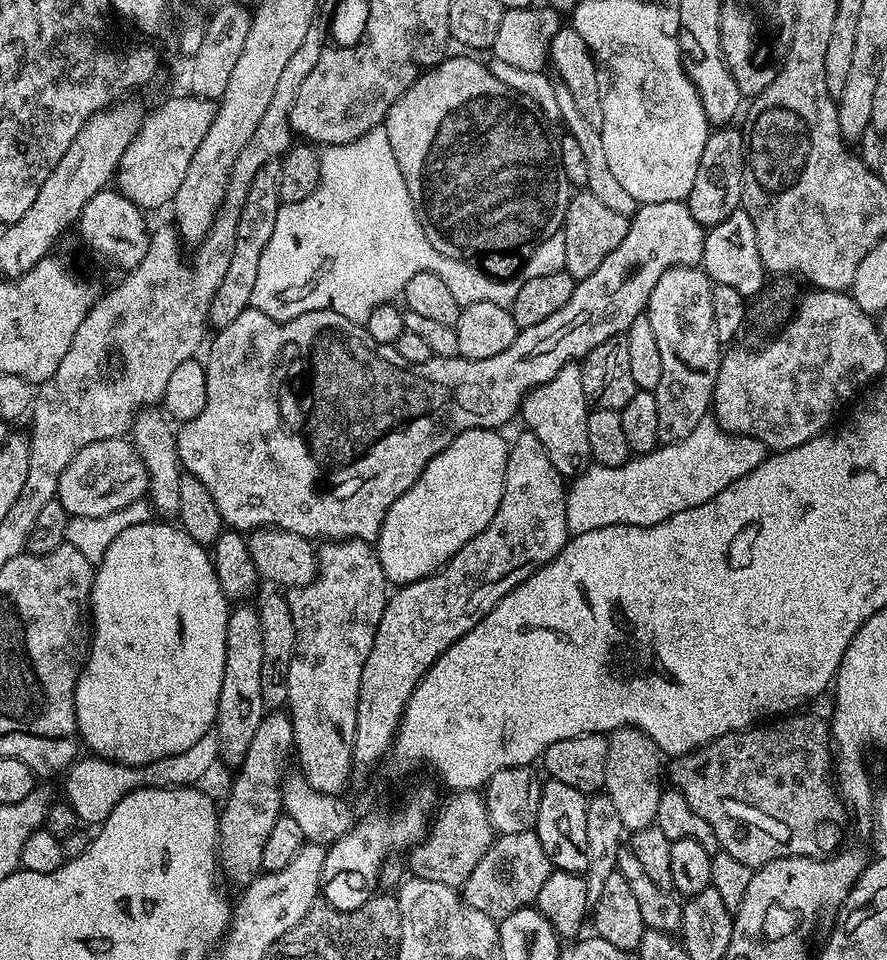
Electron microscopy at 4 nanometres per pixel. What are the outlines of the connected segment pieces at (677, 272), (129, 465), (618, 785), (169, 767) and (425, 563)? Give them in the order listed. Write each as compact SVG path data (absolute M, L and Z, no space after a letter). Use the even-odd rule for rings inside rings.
M703 267L671 268L662 274L662 278L658 278L658 286L654 286L654 294L650 294L648 299L646 315L650 318L650 326L658 342L658 354L662 358L662 379L658 381L655 391L660 444L682 442L682 438L687 438L694 431L694 426L698 426L698 422L709 415L722 355L718 334L714 334L713 287Z
M115 436L102 442L90 442L66 466L58 482L56 499L66 506L69 517L102 518L102 514L114 514L130 502L148 496L148 471L133 446L131 439Z
M617 728L608 736L603 791L610 802L614 802L614 810L618 810L618 818L629 833L655 825L658 798L662 791L660 760L662 761L660 747L645 732L636 728Z
M215 731L208 732L190 750L182 750L182 754L170 754L170 758L158 758L158 762L150 762L142 766L119 764L113 760L104 760L101 756L91 754L77 759L68 769L64 780L66 803L78 814L81 825L99 826L104 819L130 794L139 788L190 788L199 785L200 779L220 760L220 747Z
M475 428L458 434L458 438L454 438L454 442L450 442L450 446L446 446L446 450L438 453L428 463L426 470L422 470L418 482L414 482L414 486L410 486L410 490L406 490L406 494L402 494L394 506L390 506L380 527L380 535L374 541L389 585L413 584L415 580L439 572L450 557L458 554L466 542L470 542L470 538L482 534L482 530L490 526L490 518L494 518L502 502L510 447L509 441L504 441L500 435L494 428Z

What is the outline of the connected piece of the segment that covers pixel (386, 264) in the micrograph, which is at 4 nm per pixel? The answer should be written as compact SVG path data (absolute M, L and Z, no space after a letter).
M383 126L371 128L366 134L362 134L362 138L358 138L354 142L330 144L321 147L319 154L320 181L318 186L309 196L302 198L302 202L281 204L278 210L278 218L274 222L274 234L270 234L270 242L266 242L266 250L262 250L262 259L258 262L258 279L254 282L251 307L262 310L262 314L266 314L270 318L281 322L298 318L310 310L326 310L329 308L338 314L342 314L342 318L350 318L355 324L364 324L377 306L395 301L403 293L406 282L410 282L410 278L414 278L414 274L419 272L438 274L438 278L442 278L442 282L446 282L446 287L453 292L455 300L462 306L473 304L474 302L494 302L503 308L508 308L512 305L514 297L518 295L518 290L522 290L524 285L523 279L495 280L494 277L487 276L480 269L483 267L467 260L455 260L446 254L438 254L438 250L434 250L434 246L430 246L430 238L426 238L426 234L422 230L420 219L414 210L410 194L406 190L406 182L402 178L402 170L398 170L398 158L394 158L394 150L390 150L390 138Z

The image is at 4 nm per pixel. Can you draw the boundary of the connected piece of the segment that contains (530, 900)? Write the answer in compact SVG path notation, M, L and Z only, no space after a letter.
M535 831L519 832L518 834L497 835L491 846L482 854L482 862L474 866L470 878L462 886L462 895L474 910L482 910L490 919L497 922L505 920L510 914L518 910L535 905L538 898L538 890L542 890L546 878L554 871L546 850L542 850L542 842L537 838Z

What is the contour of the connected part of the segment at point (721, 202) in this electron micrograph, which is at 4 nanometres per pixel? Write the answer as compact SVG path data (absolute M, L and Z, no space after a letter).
M720 126L709 131L708 141L702 150L702 158L698 161L698 174L694 174L694 186L690 186L690 194L686 201L690 214L698 223L711 226L730 218L734 210L740 207L742 190L744 189L744 169L746 167L746 136L736 126Z

